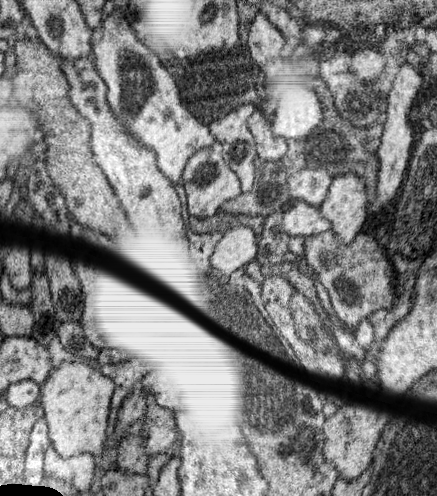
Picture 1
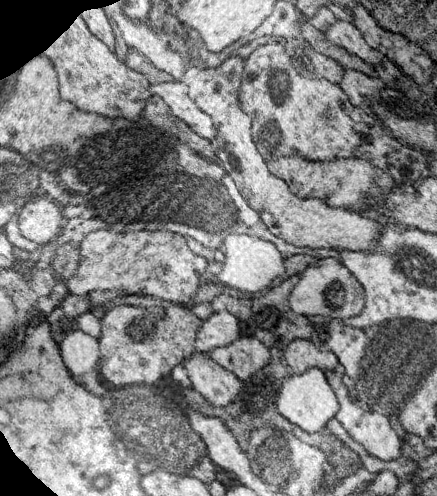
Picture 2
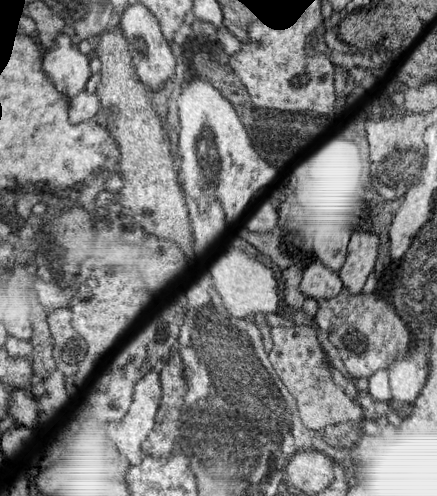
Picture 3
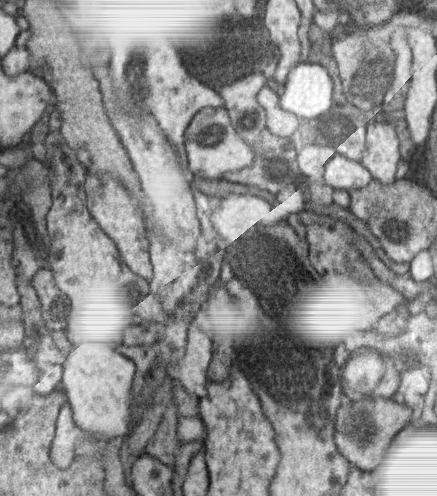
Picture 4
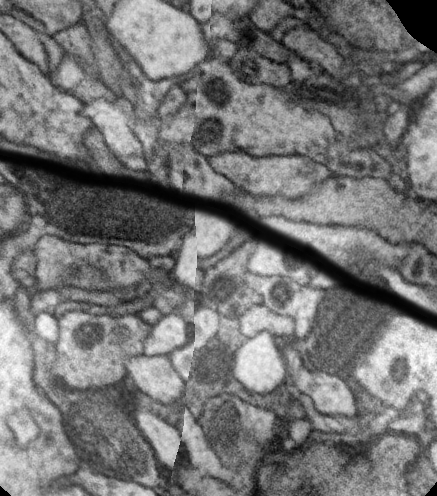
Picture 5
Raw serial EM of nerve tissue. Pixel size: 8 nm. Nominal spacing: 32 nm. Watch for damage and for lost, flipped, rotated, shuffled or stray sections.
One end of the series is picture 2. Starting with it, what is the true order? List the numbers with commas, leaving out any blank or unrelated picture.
2, 3, 4, 5, 1

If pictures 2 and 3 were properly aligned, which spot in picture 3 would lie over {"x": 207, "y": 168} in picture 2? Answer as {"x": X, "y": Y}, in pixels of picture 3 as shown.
{"x": 189, "y": 362}

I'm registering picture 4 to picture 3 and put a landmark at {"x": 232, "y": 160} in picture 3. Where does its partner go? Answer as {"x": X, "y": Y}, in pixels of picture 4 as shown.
{"x": 163, "y": 85}

